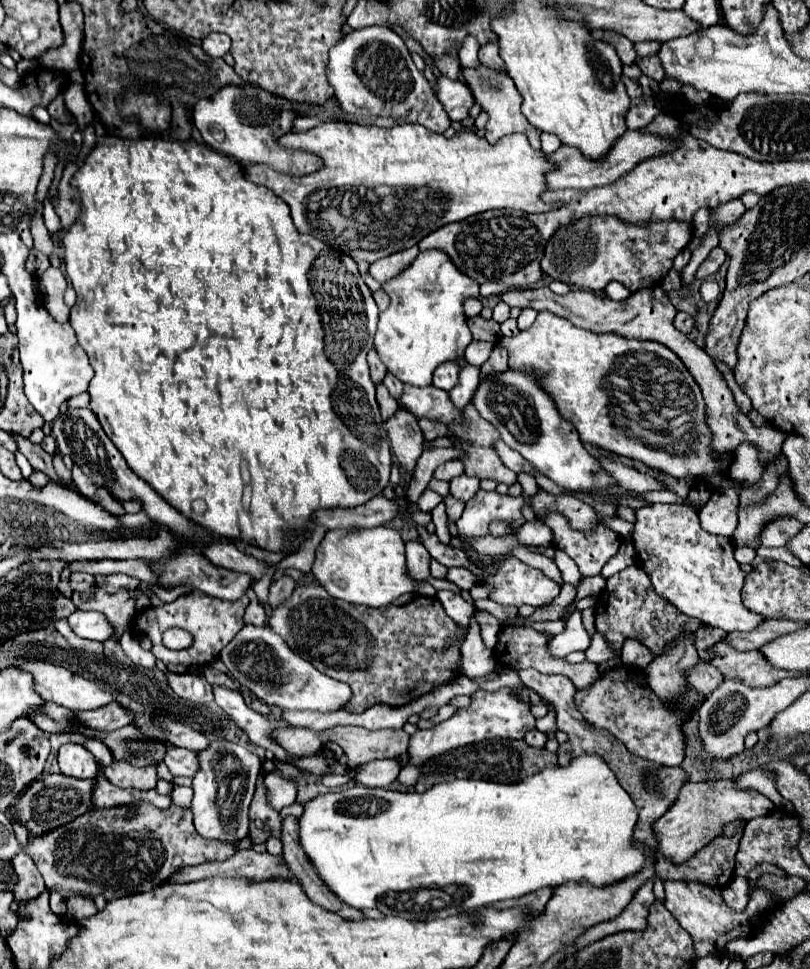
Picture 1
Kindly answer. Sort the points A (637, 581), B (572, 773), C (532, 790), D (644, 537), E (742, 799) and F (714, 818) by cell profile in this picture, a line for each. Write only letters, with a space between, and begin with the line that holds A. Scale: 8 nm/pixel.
A
B C
D
E F

